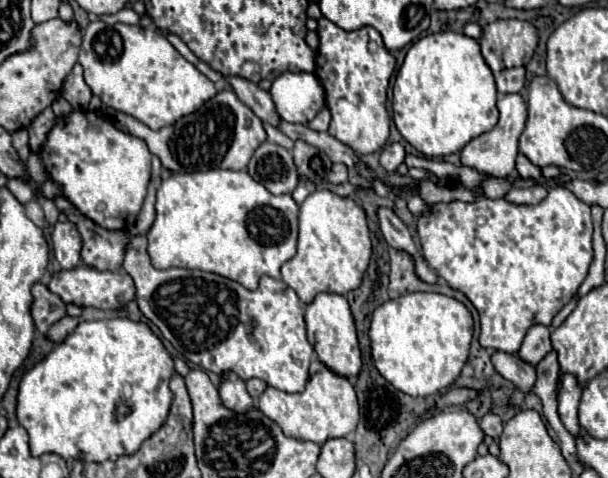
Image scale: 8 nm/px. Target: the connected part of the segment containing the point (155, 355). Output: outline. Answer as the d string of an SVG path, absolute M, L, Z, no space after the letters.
M130 318L80 322L64 344L58 344L40 364L26 372L20 382L16 416L20 426L24 426L30 434L32 456L56 452L64 460L84 456L84 460L106 462L116 460L122 454L134 454L168 416L174 398L172 390L168 388L172 376L172 354L164 348L162 340L148 324L134 322Z

